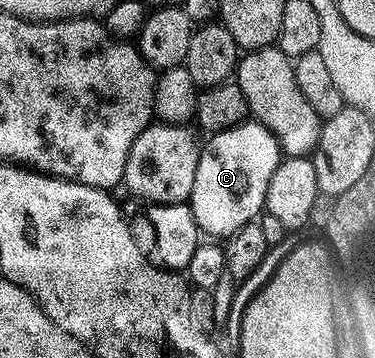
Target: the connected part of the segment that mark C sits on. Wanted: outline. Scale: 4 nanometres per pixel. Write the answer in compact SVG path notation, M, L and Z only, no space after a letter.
M252 119L240 121L238 125L228 125L227 128L212 134L202 144L199 167L195 167L195 187L191 187L191 195L187 202L190 211L195 215L198 230L202 234L210 233L213 236L210 238L213 239L228 239L244 225L256 222L265 207L267 183L271 183L271 175L275 175L275 167L282 159L283 154L277 146L275 135L271 135L267 127Z

